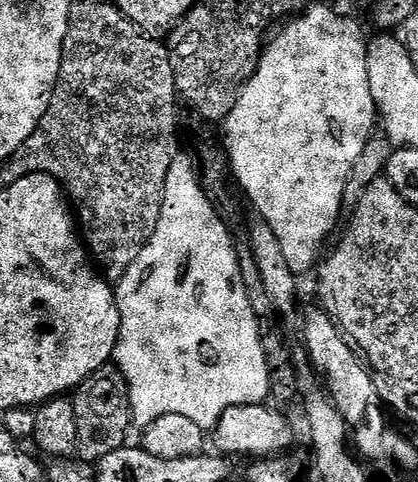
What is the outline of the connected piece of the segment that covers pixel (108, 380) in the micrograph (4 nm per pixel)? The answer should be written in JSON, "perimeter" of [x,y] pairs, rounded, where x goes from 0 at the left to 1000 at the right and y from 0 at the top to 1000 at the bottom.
{"perimeter":[[[258,757],[206,786],[175,813],[175,834],[184,857],[184,944],[196,959],[215,965],[261,948],[306,917],[304,900],[318,894],[313,834],[304,813],[304,793],[282,761]]]}

